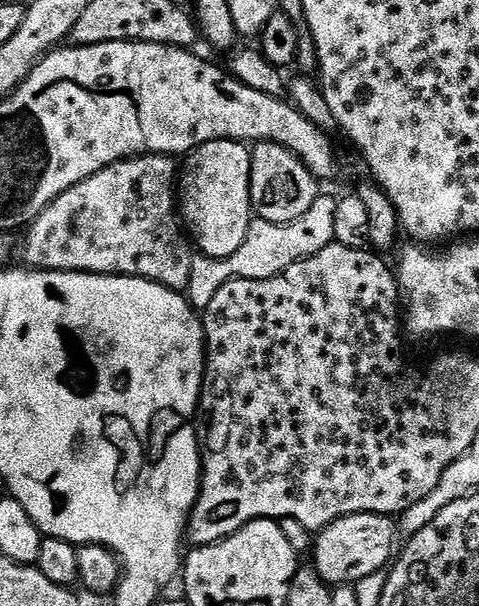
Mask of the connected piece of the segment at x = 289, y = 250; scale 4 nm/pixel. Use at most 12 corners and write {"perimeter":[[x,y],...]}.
{"perimeter":[[338,198],[291,223],[249,222],[235,255],[194,256],[187,296],[204,311],[223,283],[271,279],[334,244]]}

